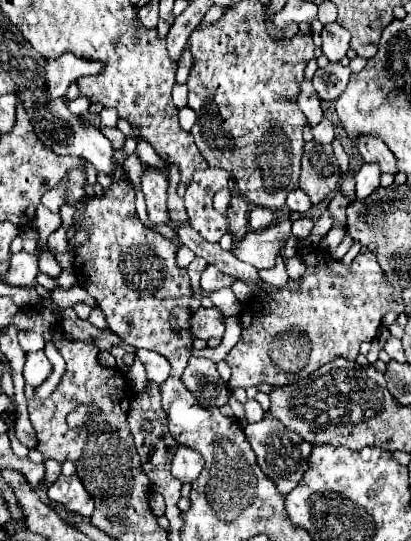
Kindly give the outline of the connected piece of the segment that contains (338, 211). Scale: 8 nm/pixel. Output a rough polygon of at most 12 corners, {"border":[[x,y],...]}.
{"border":[[337,190],[329,202],[335,222],[345,222],[351,200]]}

